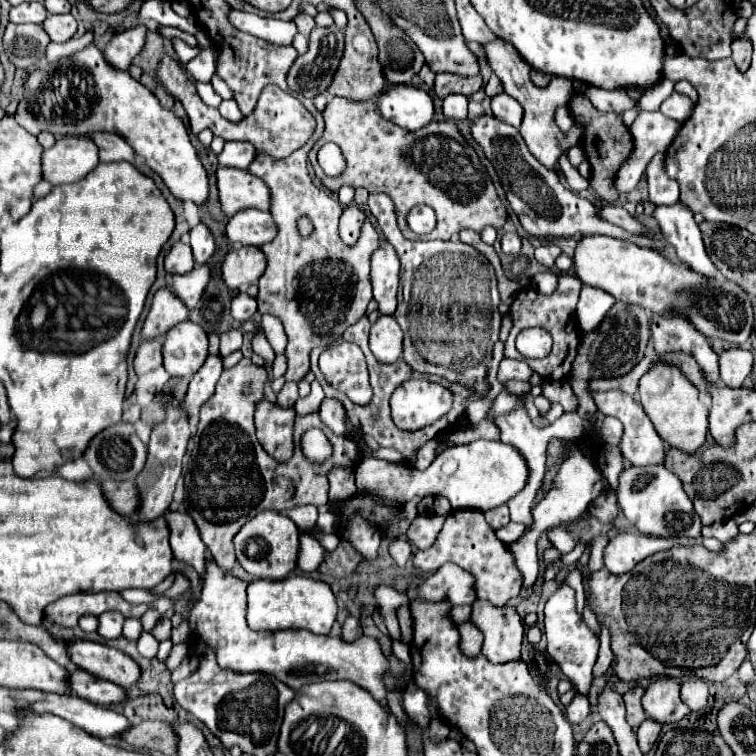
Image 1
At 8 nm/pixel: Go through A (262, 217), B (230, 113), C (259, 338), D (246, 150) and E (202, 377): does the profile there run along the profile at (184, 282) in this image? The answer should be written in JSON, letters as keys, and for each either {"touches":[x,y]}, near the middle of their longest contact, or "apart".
{"A":"apart","B":"apart","C":"apart","D":"apart","E":"apart"}

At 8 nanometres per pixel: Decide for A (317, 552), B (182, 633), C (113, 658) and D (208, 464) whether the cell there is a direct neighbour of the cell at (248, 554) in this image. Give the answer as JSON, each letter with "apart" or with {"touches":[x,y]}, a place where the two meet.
{"A":{"touches":[299,549]},"B":"apart","C":"apart","D":{"touches":[244,524]}}

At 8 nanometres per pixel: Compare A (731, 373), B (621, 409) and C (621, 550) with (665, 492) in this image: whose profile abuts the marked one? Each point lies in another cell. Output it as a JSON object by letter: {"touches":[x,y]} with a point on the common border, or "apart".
{"A":"apart","B":{"touches":[644,465]},"C":{"touches":[652,535]}}

